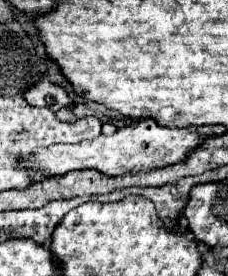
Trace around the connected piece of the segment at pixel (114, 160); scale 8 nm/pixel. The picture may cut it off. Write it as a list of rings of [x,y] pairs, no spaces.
[[[133,121],[113,135],[99,135],[97,139],[87,139],[81,143],[71,145],[51,145],[51,147],[37,147],[35,153],[27,161],[19,161],[19,167],[31,167],[41,171],[45,177],[65,175],[73,169],[97,169],[105,175],[123,175],[123,173],[137,173],[137,171],[151,171],[157,167],[173,165],[175,161],[183,161],[191,149],[195,149],[203,141],[197,133],[187,129],[167,129],[159,127],[155,121]]]

